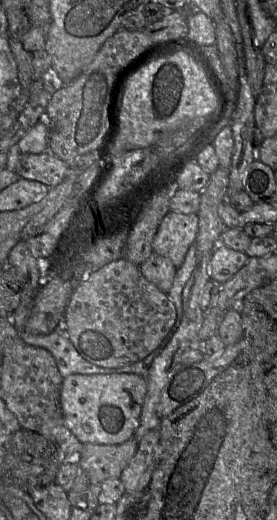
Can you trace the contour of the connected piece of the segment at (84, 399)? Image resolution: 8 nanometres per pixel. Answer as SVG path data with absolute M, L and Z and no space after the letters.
M137 374L68 375L63 378L60 395L65 424L82 444L121 444L134 437L146 393L146 379Z

